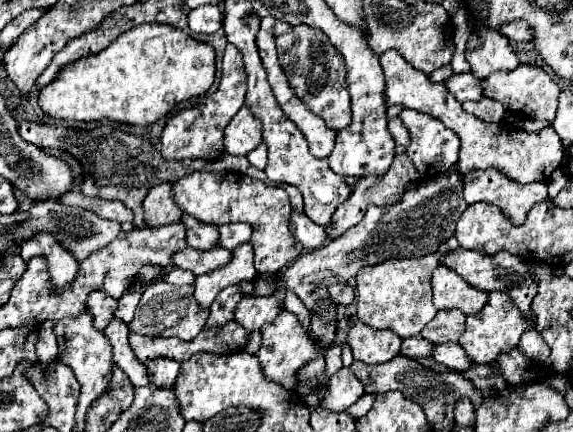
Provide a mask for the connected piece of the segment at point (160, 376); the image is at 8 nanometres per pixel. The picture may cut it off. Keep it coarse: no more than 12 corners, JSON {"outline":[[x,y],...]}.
{"outline":[[157,358],[147,364],[149,382],[171,388],[179,362]]}

